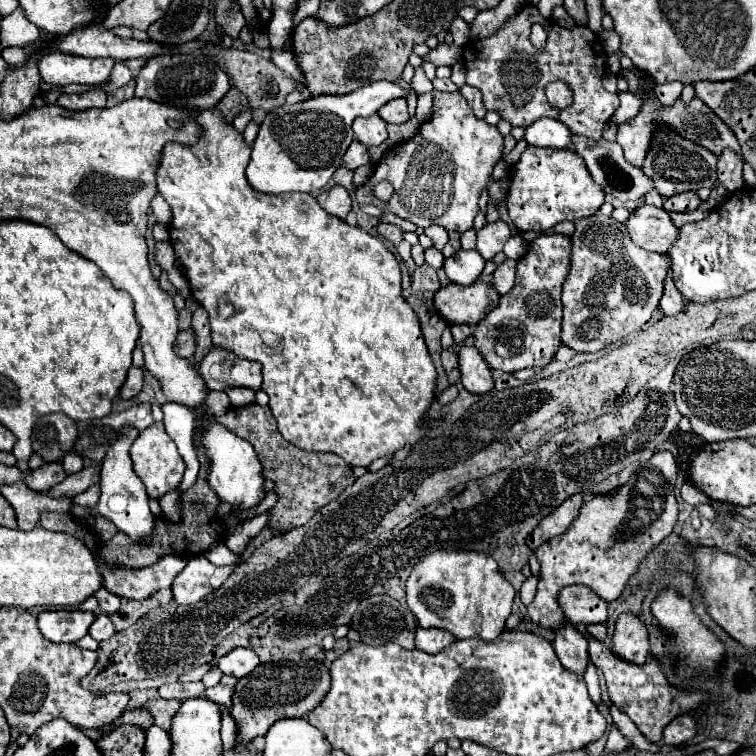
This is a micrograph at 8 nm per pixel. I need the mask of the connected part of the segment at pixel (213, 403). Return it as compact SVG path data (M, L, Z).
M209 392L207 396L205 396L205 402L203 402L205 406L203 408L209 408L209 412L213 414L213 416L221 416L221 414L225 414L227 412L227 408L229 408L229 398L227 398L227 394L225 392Z

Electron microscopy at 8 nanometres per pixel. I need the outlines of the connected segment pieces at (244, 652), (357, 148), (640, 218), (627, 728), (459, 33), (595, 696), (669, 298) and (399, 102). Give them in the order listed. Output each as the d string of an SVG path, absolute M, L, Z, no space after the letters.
M235 648L217 662L223 674L229 674L235 678L247 676L249 672L253 672L253 668L257 668L257 664L259 664L259 658L251 648Z
M355 140L349 148L347 148L347 152L345 152L345 156L343 156L343 162L351 168L351 170L355 170L355 168L359 168L359 166L363 166L363 164L369 164L369 150L367 150L367 146L365 144L361 144L359 140Z
M641 204L625 222L629 238L633 244L641 246L649 252L667 254L671 244L675 242L679 230L673 226L669 212L657 206Z
M609 704L609 710L613 718L614 724L622 732L622 734L632 742L632 745L642 751L648 751L655 754L659 751L658 745L648 742L639 732L632 720L613 704Z
M459 16L453 20L453 24L449 26L449 32L453 34L455 38L455 44L457 46L463 46L469 42L469 24L465 20L461 20Z
M589 662L587 664L587 670L585 670L585 682L587 682L587 688L589 688L589 696L593 702L599 702L601 700L601 690L599 690L599 680L597 680L597 668Z
M671 270L665 276L665 292L659 300L657 310L659 310L661 316L677 316L683 310L683 298L673 284L673 272Z
M395 98L395 100L387 102L387 104L383 104L377 110L377 114L389 124L403 124L409 118L409 114L407 114L407 100L405 98Z

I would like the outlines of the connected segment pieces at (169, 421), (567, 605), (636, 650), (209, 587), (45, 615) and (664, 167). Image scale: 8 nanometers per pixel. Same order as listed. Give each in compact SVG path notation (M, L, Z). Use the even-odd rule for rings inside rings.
M169 402L163 408L163 424L167 428L167 434L173 438L173 442L179 448L179 454L183 456L187 470L185 476L179 484L179 492L185 492L187 488L191 488L197 480L197 472L199 472L199 460L195 454L195 446L193 446L193 428L195 428L195 414L191 408L187 408L185 404L177 404L177 402Z
M565 586L559 592L559 604L563 616L577 624L601 624L607 620L607 604L595 596L587 586Z
M633 614L619 616L615 624L611 652L625 662L645 664L649 652L649 640L647 640L647 628L637 616Z
M205 556L189 558L187 566L173 582L173 596L177 604L195 604L209 592L219 588L235 566L215 566Z
M45 610L39 614L39 630L51 642L77 642L87 634L95 616L83 610Z
M659 126L655 134L659 136L653 138L653 144L649 146L649 152L645 156L645 164L641 170L645 172L645 176L653 180L657 192L663 198L669 198L677 192L687 192L687 190L695 192L699 188L711 188L717 184L717 174L715 174L717 156L713 156L713 152L677 134L671 134L671 128L665 128L665 126Z

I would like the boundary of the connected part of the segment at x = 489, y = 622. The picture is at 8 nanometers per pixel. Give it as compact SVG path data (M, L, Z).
M437 550L431 552L427 558L427 564L417 564L407 580L407 606L415 614L421 628L443 628L463 638L483 638L487 642L495 640L503 628L505 620L511 614L515 590L513 586L503 578L503 574L497 568L497 562L491 556L485 556L483 552L461 552L461 550Z

